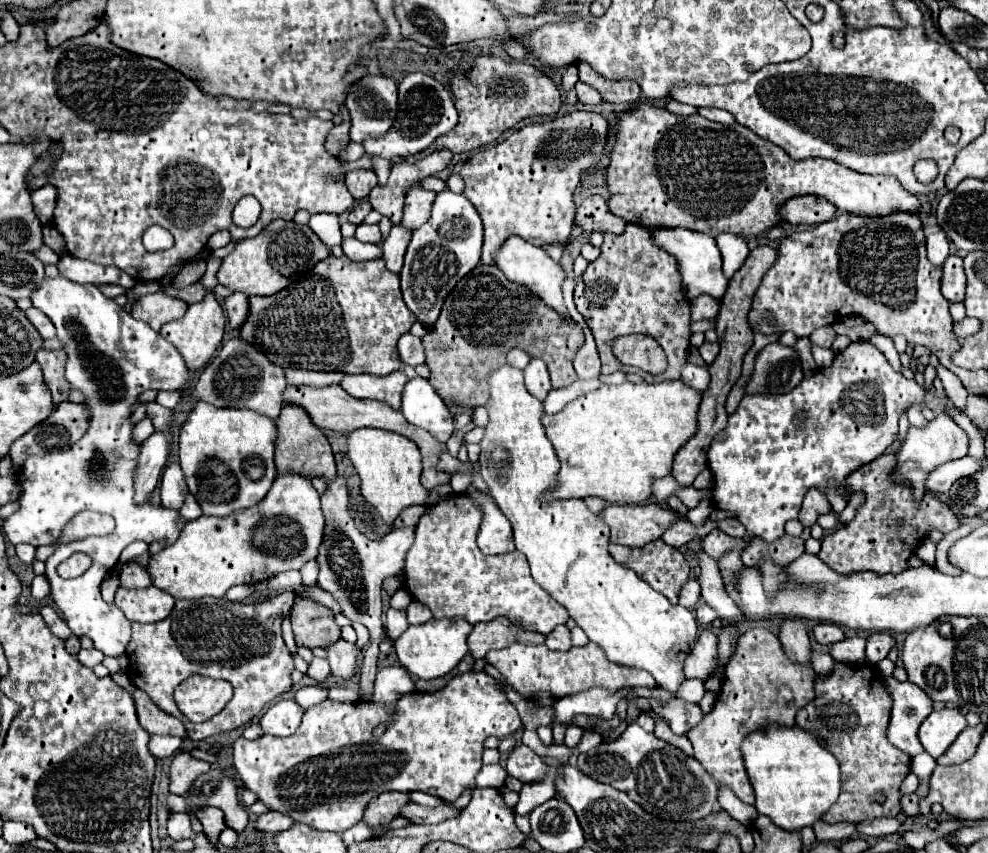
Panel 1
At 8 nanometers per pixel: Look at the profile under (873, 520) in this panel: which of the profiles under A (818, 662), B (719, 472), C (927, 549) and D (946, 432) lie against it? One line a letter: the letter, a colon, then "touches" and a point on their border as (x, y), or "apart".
A: apart
B: touches (856, 470)
C: touches (919, 544)
D: touches (905, 482)

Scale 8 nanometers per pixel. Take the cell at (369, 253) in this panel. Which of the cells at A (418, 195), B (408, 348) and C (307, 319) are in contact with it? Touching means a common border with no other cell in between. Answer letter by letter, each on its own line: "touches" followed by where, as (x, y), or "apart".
A: apart
B: apart
C: touches (361, 261)

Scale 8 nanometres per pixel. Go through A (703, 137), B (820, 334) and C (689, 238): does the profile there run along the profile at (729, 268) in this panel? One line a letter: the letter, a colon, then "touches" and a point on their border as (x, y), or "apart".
A: touches (730, 233)
B: apart
C: touches (721, 258)

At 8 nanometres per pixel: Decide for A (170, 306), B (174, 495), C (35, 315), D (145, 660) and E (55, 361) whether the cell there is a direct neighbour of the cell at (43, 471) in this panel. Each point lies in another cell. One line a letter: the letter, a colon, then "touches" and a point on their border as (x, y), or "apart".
A: touches (143, 321)
B: touches (169, 507)
C: touches (48, 318)
D: touches (129, 636)
E: touches (64, 369)

